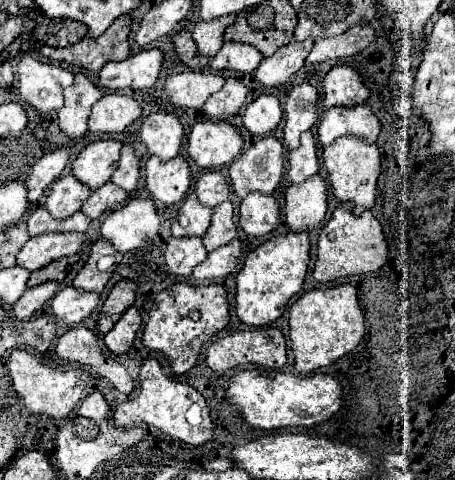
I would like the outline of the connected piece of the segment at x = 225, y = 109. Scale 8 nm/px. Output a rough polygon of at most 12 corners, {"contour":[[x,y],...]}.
{"contour":[[227,79],[223,89],[205,101],[203,111],[225,121],[241,111],[247,87]]}

